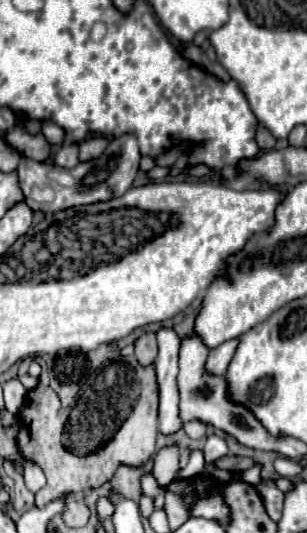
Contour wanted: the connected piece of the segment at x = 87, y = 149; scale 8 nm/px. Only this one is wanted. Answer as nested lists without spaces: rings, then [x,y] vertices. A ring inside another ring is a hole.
[[[93,136],[89,140],[85,140],[81,146],[79,146],[79,160],[81,162],[89,162],[97,156],[101,156],[101,152],[107,148],[107,138],[103,136]]]

